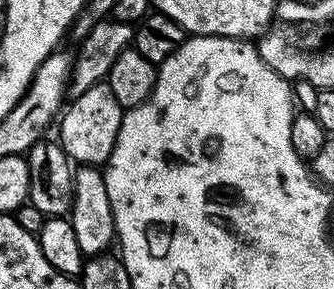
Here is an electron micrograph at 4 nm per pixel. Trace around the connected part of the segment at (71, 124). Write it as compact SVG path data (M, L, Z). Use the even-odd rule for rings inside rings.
M101 81L89 88L89 92L81 92L81 96L70 99L57 122L57 141L72 163L102 167L117 144L117 132L121 128L124 113L123 106L117 104L113 92L109 92L106 81Z

